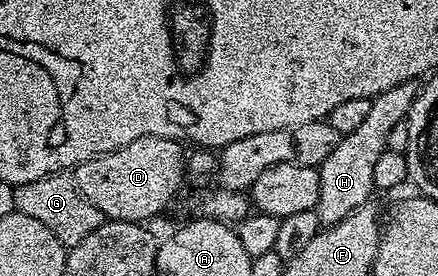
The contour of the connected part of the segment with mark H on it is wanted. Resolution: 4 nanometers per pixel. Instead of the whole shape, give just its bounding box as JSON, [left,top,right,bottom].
[318,81,419,225]

